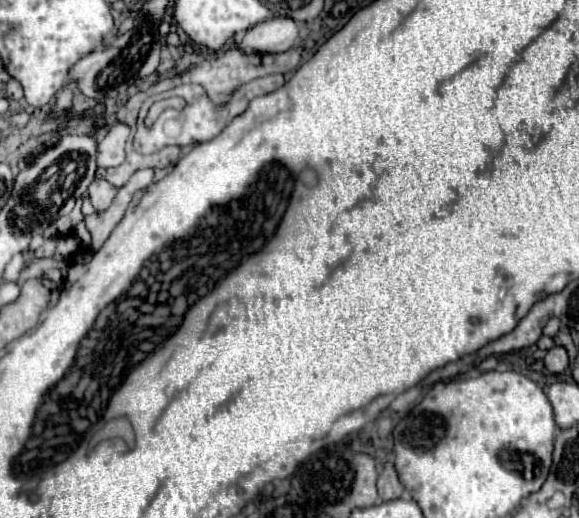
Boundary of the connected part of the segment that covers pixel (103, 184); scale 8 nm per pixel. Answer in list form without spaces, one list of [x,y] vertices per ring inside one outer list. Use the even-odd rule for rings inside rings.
[[[98,178],[90,184],[88,188],[88,194],[90,194],[90,200],[92,200],[92,206],[100,212],[100,210],[106,210],[110,206],[110,202],[114,200],[118,188],[110,182],[106,182],[104,178]]]

